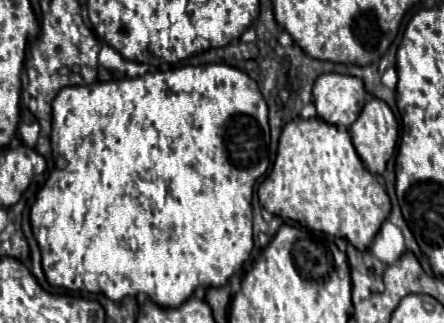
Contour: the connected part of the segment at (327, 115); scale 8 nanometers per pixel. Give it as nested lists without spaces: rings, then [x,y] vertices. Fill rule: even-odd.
[[[340,73],[320,75],[312,93],[318,117],[338,127],[350,127],[358,119],[366,97],[362,79]]]

